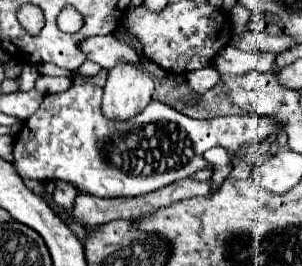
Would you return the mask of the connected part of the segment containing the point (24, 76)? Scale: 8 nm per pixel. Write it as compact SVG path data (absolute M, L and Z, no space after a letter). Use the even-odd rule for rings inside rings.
M25 64L25 66L23 66L23 72L19 74L19 90L21 90L21 92L23 92L23 90L31 90L33 84L35 84L35 80L37 80L37 76L39 76L37 68L31 66L31 64Z

